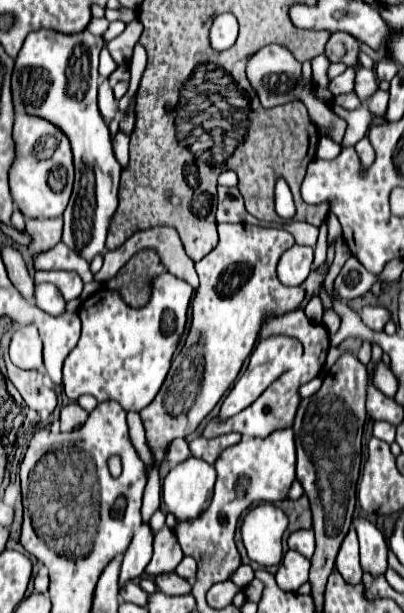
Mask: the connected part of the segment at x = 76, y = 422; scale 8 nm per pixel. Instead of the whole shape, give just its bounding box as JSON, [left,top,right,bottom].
[61,403,87,431]

